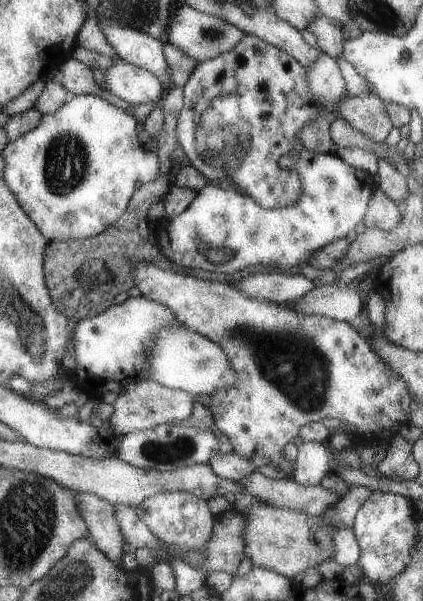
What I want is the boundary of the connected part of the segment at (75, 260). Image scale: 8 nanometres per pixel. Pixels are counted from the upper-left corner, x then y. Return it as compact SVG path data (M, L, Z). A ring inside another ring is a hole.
M170 85L158 107L160 107L165 117L164 125L156 137L158 140L158 151L156 153L159 157L160 166L159 176L151 182L143 183L129 199L126 211L102 233L78 240L50 242L46 246L43 270L45 271L47 290L54 307L66 315L68 319L76 319L79 322L84 318L100 315L114 305L116 295L122 293L122 291L129 291L135 285L133 282L133 265L138 262L148 262L157 265L159 268L175 272L176 265L163 255L162 250L157 245L151 245L148 239L141 241L138 233L139 219L146 219L151 206L165 197L171 186L174 185L176 174L180 171L180 168L187 165L186 154L178 143L176 133L177 117L183 108L183 87Z

